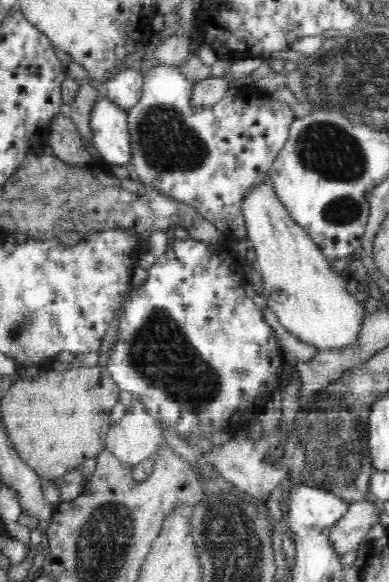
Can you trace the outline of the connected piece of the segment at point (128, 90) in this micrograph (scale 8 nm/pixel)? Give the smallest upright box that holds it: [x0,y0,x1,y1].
[105,68,144,110]

